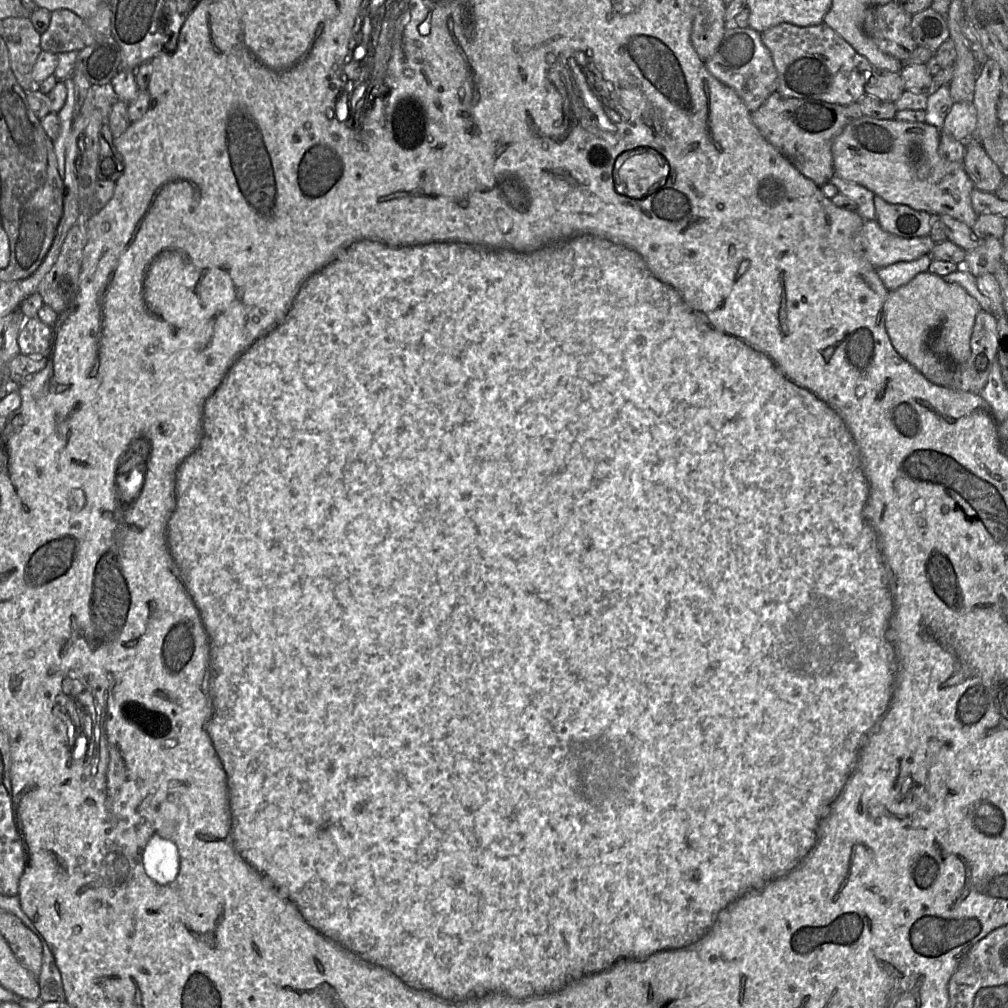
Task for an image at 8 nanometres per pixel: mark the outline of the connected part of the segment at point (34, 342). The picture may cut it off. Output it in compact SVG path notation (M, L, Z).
M38 318L26 319L18 335L20 353L46 356L51 345L52 328Z

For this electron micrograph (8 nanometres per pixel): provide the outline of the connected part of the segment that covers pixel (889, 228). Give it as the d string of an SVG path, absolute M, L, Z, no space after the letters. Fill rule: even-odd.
M874 196L876 221L887 233L914 238L928 236L931 231L932 214L917 211L904 204L892 204Z

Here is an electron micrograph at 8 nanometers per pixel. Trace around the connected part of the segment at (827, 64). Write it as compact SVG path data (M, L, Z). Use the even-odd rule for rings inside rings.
M781 23L761 33L778 75L777 92L785 97L814 99L847 106L859 102L875 68L837 32L824 23L800 27Z

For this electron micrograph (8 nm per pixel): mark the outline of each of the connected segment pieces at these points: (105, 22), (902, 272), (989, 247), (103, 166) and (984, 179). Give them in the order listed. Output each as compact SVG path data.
M101 4L90 18L80 18L68 9L51 12L48 29L41 34L41 49L54 54L81 51L105 41L111 32L110 4Z
M926 254L912 261L897 262L875 270L885 288L891 292L908 283L917 274L927 272L932 260Z
M983 239L976 248L965 252L963 267L975 277L994 274L1003 263L1001 239Z
M103 124L99 134L99 157L97 176L99 180L111 180L116 183L124 171L122 156L114 145L112 131L108 124Z
M971 137L965 142L965 155L962 165L974 187L981 191L995 193L1007 179L981 144Z

